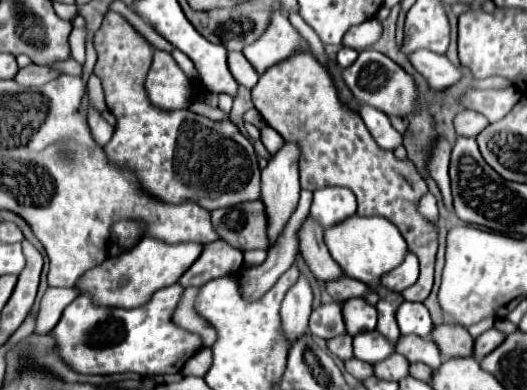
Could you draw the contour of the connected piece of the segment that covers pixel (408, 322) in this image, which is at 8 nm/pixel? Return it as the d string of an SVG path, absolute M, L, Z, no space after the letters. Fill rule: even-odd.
M403 301L397 309L397 325L401 335L419 335L429 337L433 331L433 321L423 303Z

